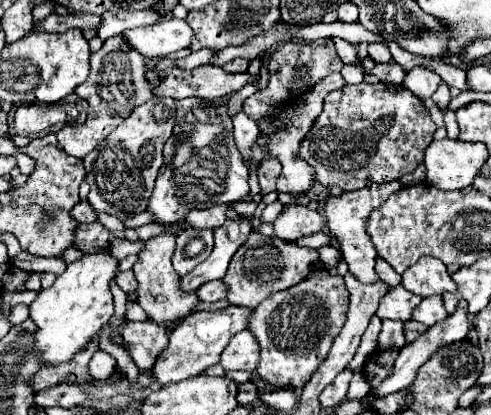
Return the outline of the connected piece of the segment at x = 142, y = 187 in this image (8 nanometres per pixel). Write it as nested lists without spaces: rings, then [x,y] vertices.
[[[152,97],[152,101],[136,107],[94,151],[84,157],[86,183],[90,185],[88,203],[96,211],[110,213],[124,221],[146,209],[158,169],[162,167],[162,147],[172,135],[174,119],[176,101]]]

